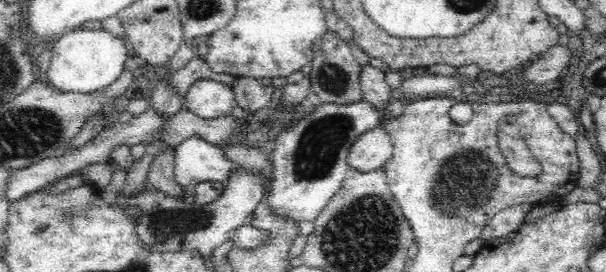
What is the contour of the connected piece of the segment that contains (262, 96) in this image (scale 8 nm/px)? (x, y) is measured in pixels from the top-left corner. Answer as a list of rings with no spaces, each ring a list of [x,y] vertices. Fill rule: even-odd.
[[[235,77],[232,88],[236,104],[246,112],[253,112],[266,106],[275,90],[273,85],[264,86],[258,79],[248,80],[244,77]]]

